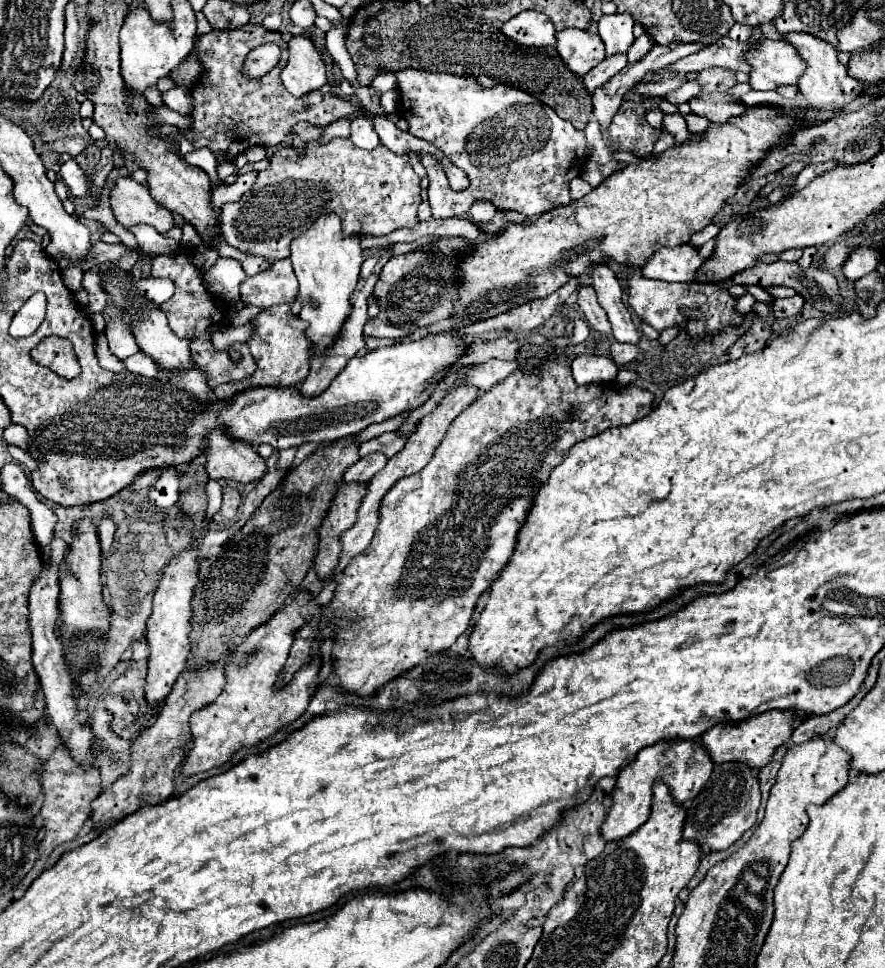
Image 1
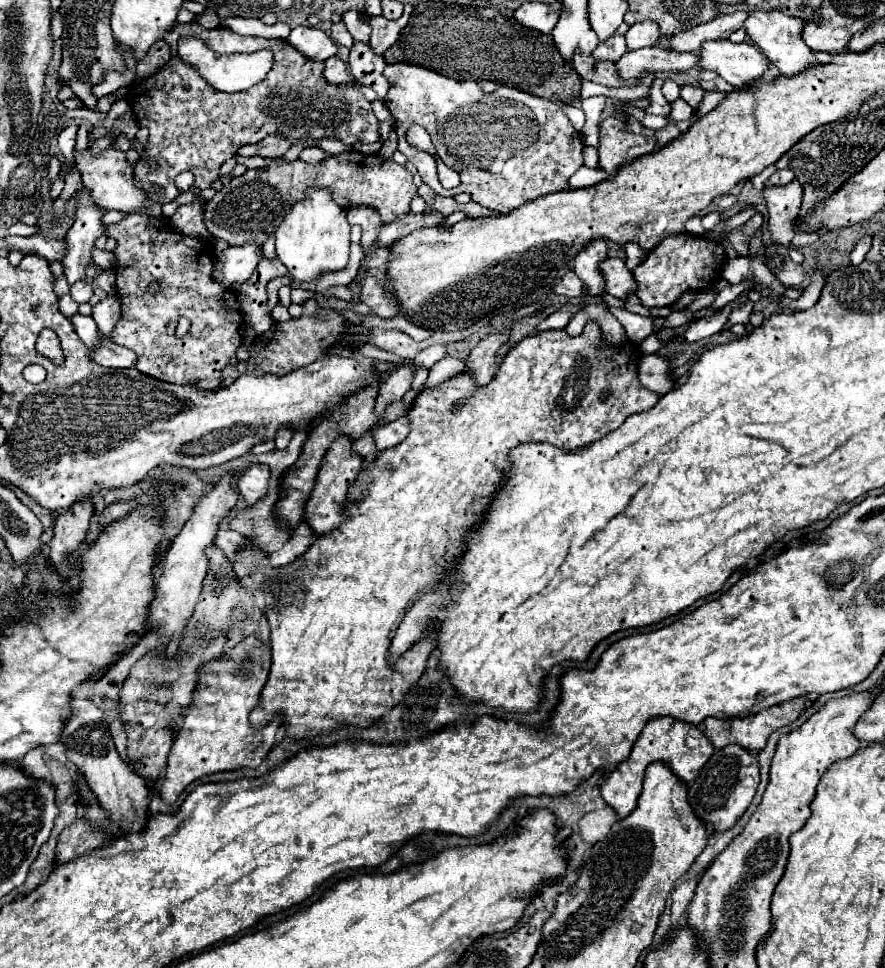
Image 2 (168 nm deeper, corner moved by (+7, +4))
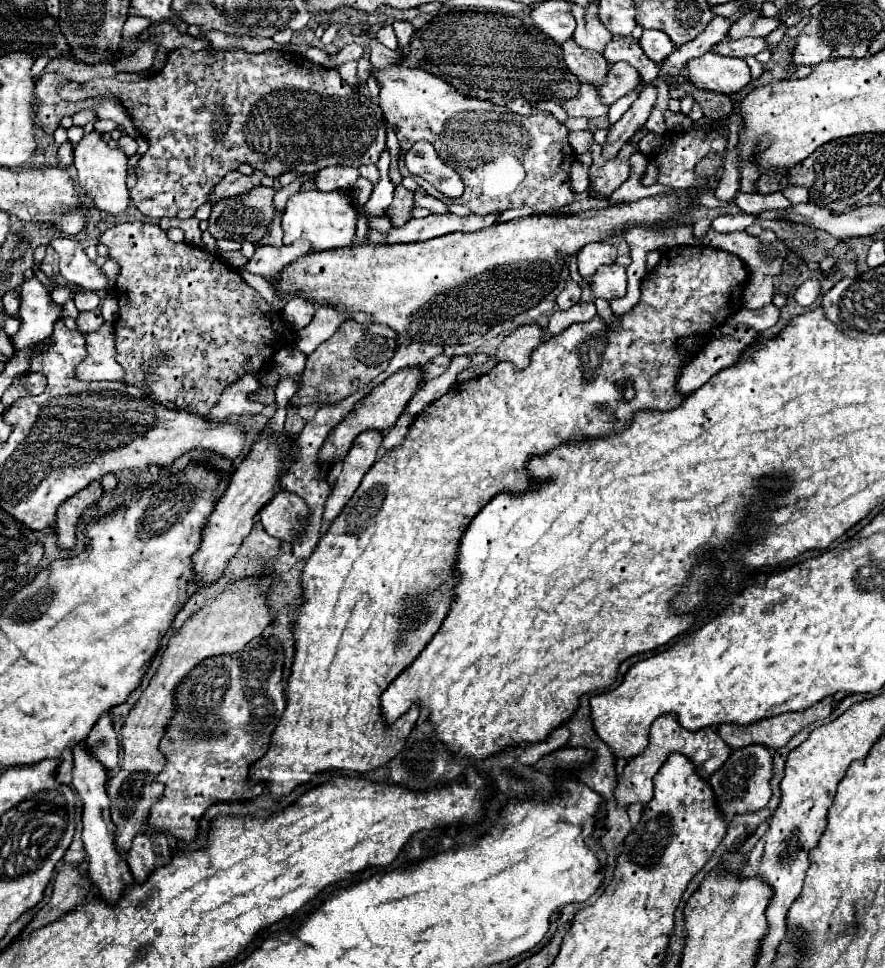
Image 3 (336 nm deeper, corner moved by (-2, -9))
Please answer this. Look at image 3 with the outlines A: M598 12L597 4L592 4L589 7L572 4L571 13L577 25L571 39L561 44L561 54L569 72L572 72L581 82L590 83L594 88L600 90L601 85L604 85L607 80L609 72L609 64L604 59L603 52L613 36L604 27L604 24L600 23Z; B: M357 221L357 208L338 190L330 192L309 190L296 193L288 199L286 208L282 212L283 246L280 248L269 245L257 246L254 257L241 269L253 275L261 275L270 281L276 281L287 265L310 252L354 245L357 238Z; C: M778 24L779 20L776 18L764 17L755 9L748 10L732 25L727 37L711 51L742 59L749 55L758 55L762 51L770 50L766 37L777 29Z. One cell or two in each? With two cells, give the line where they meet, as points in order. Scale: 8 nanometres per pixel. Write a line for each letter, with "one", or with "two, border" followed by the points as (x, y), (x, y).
A: two, border (571, 37), (580, 47), (602, 53)
B: two, border (283, 245), (289, 244), (296, 239), (304, 239), (310, 245), (311, 251)
C: two, border (727, 37), (736, 39), (746, 36), (763, 36), (765, 38)

